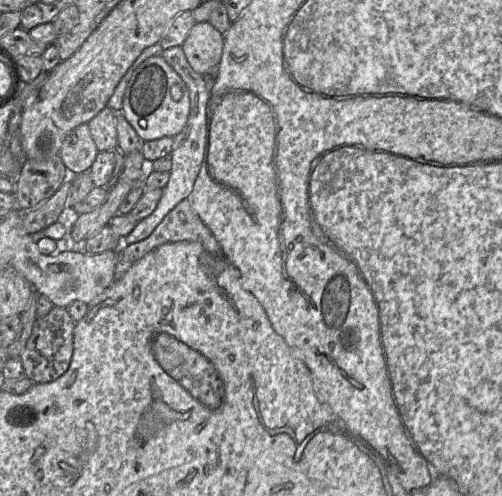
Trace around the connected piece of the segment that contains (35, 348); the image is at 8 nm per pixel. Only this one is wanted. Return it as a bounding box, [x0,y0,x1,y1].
[20,306,75,383]

